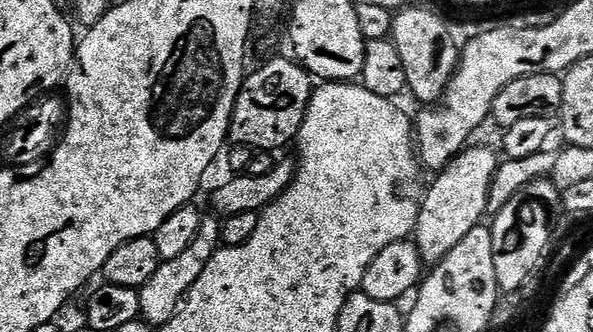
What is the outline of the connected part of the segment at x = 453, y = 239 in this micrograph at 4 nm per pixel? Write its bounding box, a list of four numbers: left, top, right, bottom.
[414,145,498,264]

